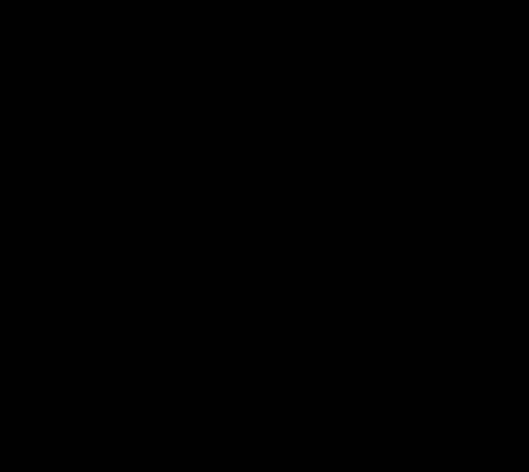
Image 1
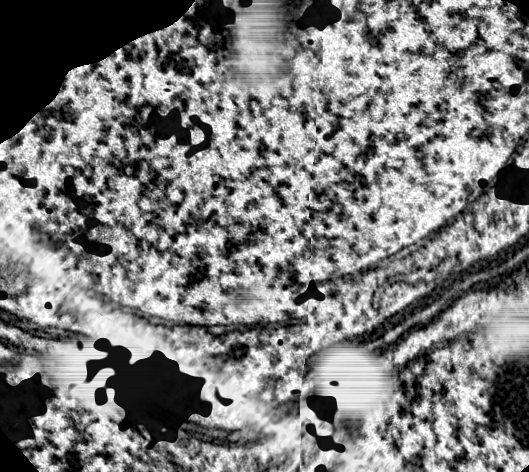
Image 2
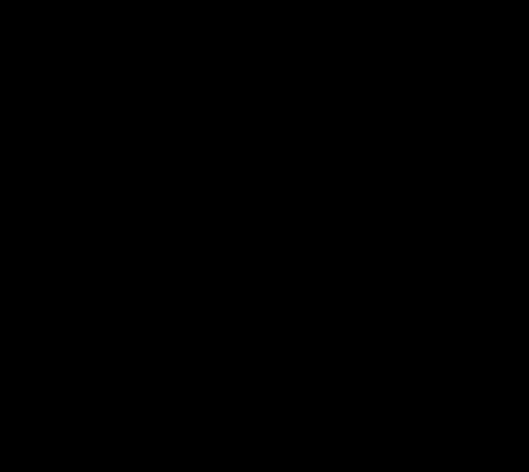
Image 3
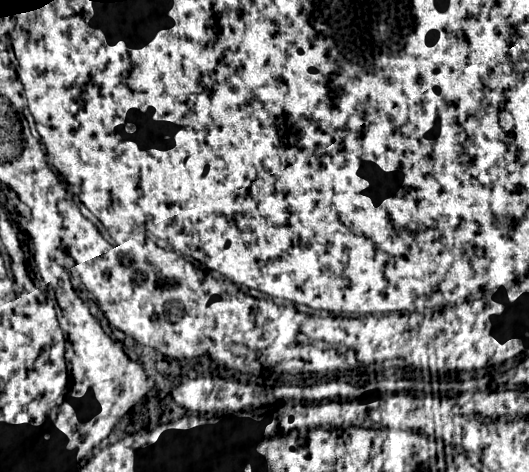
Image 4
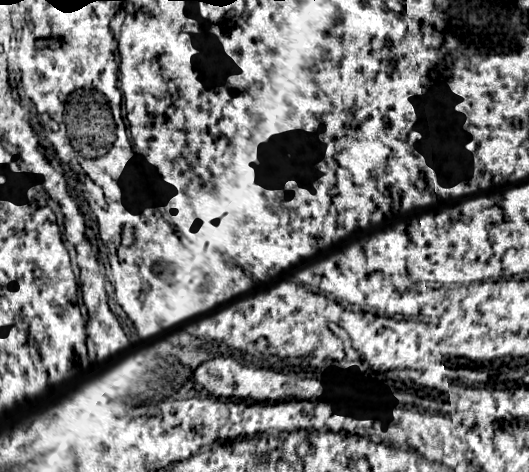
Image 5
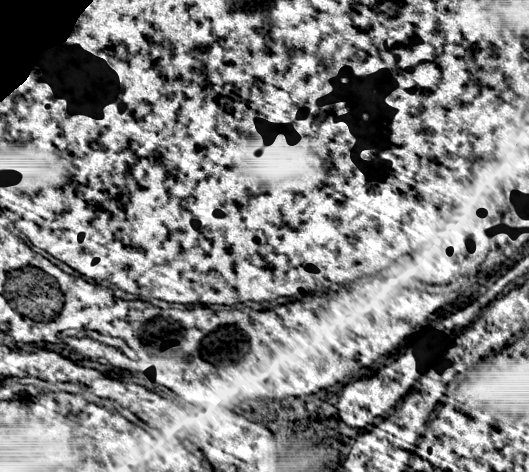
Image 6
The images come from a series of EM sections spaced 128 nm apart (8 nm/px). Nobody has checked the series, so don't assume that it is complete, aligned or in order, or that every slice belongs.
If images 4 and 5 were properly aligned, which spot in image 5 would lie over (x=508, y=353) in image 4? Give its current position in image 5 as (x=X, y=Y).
(x=525, y=345)

